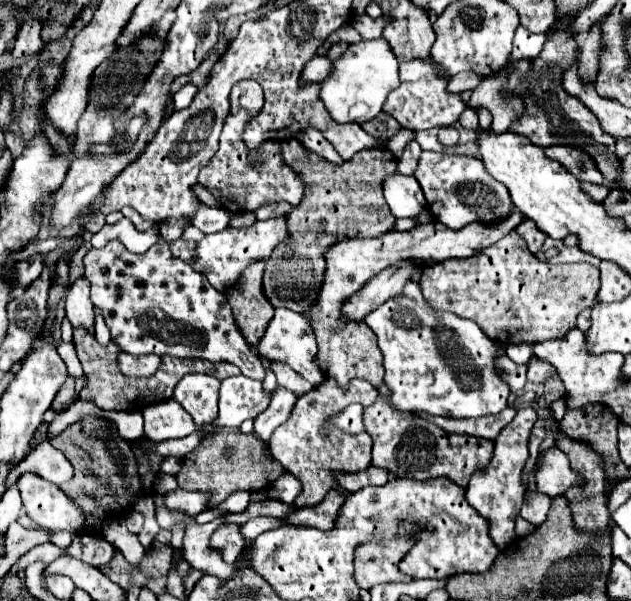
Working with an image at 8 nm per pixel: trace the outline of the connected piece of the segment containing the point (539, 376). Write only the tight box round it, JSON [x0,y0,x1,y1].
[527,357,557,383]

